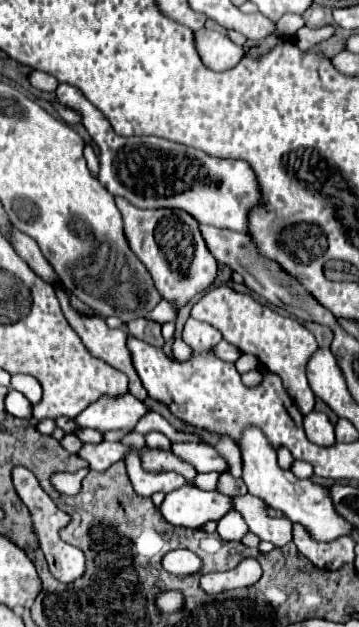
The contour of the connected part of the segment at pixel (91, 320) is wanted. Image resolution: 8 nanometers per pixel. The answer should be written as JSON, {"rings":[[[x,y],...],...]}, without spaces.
{"rings":[[[59,284],[53,286],[53,288],[55,288],[55,294],[57,294],[59,302],[61,302],[61,308],[63,308],[63,314],[65,314],[65,318],[67,318],[67,322],[73,326],[73,330],[79,334],[79,338],[85,342],[85,346],[91,350],[91,354],[97,356],[97,358],[101,358],[101,360],[107,360],[111,366],[115,366],[117,370],[121,370],[123,374],[127,374],[127,378],[129,378],[129,392],[131,392],[135,398],[145,400],[145,398],[147,398],[147,390],[143,390],[143,384],[139,382],[139,376],[135,374],[135,368],[131,366],[131,354],[129,354],[129,350],[127,350],[127,346],[125,346],[127,332],[123,332],[123,330],[111,330],[111,328],[105,324],[103,318],[99,318],[99,316],[95,316],[95,314],[83,314],[83,312],[79,312],[79,310],[75,310],[75,308],[71,306],[71,298],[69,298],[67,290],[63,290],[63,286],[59,286]]]}

